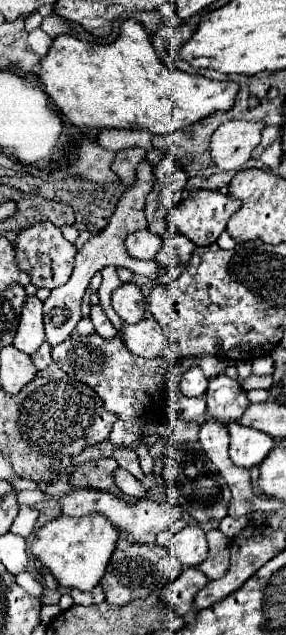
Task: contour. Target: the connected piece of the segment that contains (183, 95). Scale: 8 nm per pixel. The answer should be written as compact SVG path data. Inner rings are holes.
M134 19L122 23L118 39L110 45L88 43L70 35L56 37L46 57L40 61L40 81L56 109L66 115L72 125L90 129L146 129L154 135L174 133L216 111L228 111L238 93L238 85L232 81L210 81L202 75L190 75L166 67L154 53L144 25Z

